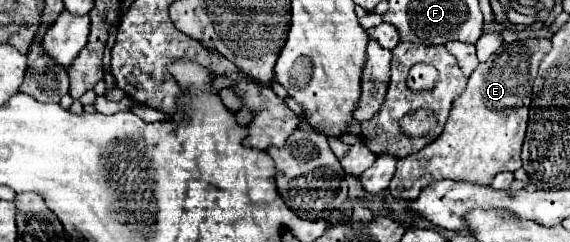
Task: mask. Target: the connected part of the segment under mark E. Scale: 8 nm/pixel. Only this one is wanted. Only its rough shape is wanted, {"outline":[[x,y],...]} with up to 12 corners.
{"outline":[[546,38],[504,44],[442,134],[398,160],[398,192],[522,168]]}

